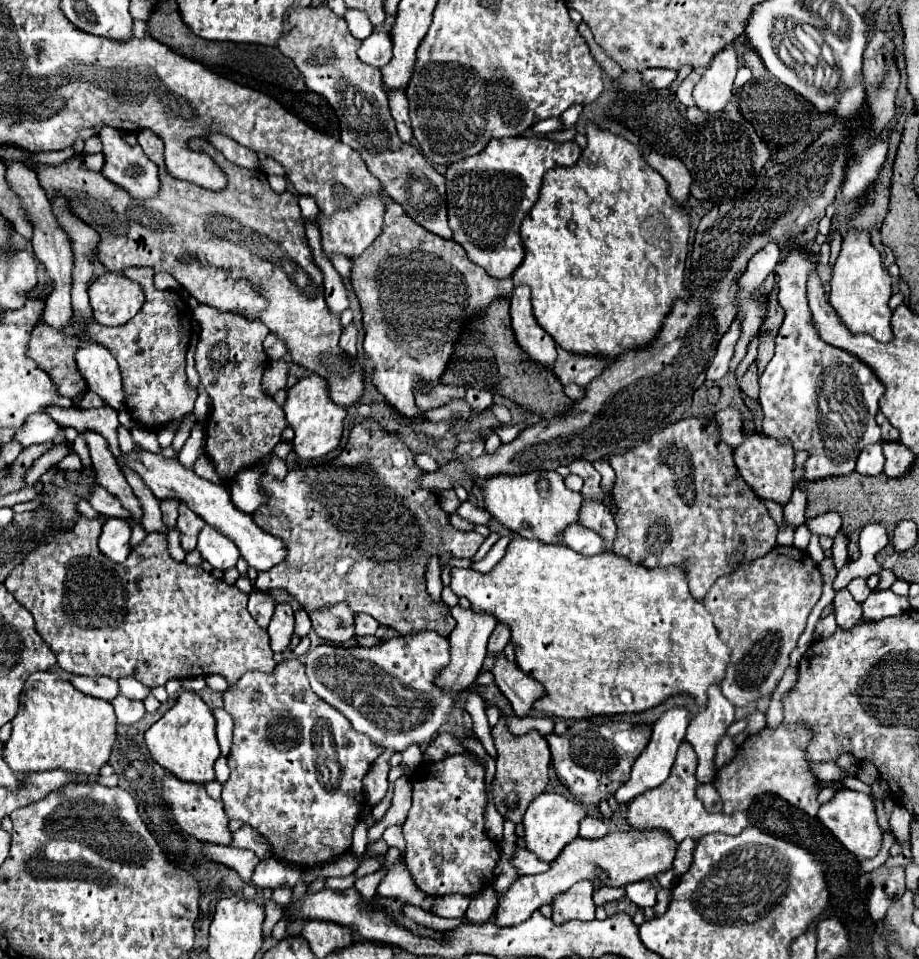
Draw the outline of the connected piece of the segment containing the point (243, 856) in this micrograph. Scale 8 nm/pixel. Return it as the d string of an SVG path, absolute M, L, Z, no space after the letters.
M202 844L204 856L212 862L224 864L240 874L240 878L246 884L252 884L252 874L260 858L252 850L244 848L232 848L232 846L220 846L220 844Z

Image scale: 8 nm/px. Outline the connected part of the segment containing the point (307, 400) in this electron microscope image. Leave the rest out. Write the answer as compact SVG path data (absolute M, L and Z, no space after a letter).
M310 374L302 380L298 380L290 390L288 390L288 398L284 402L284 414L288 420L288 426L294 430L294 442L292 442L292 450L302 458L302 460L312 460L312 458L320 458L328 452L332 452L342 438L342 420L346 416L344 406L338 406L330 400L328 390L326 390L326 382L322 378L318 378L316 374Z

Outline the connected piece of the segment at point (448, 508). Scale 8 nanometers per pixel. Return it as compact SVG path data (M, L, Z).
M448 490L448 492L442 492L442 494L438 496L438 502L440 502L440 508L442 508L446 514L452 514L452 512L456 512L456 508L460 506L460 500L456 498L456 494L454 494L452 490Z

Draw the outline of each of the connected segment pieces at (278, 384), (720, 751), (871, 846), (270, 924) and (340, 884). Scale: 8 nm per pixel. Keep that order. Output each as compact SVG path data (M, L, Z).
M284 360L270 362L270 366L266 368L264 378L262 378L262 390L264 390L264 394L272 396L276 390L284 388L286 376L288 376L288 364Z
M722 736L718 746L716 746L716 768L726 766L734 758L734 754L736 754L736 746L734 746L732 738L730 736Z
M842 788L834 794L834 798L826 804L820 806L818 810L818 820L852 852L858 856L858 860L864 858L874 858L880 852L882 846L882 830L876 822L876 814L874 814L874 802L870 802L868 794L850 790L850 788Z
M264 900L264 908L266 908L266 920L264 920L264 940L270 942L270 932L274 928L274 924L282 918L282 906L278 906L274 900Z
M346 876L346 878L324 878L324 888L332 888L332 890L344 890L354 886L356 876Z

